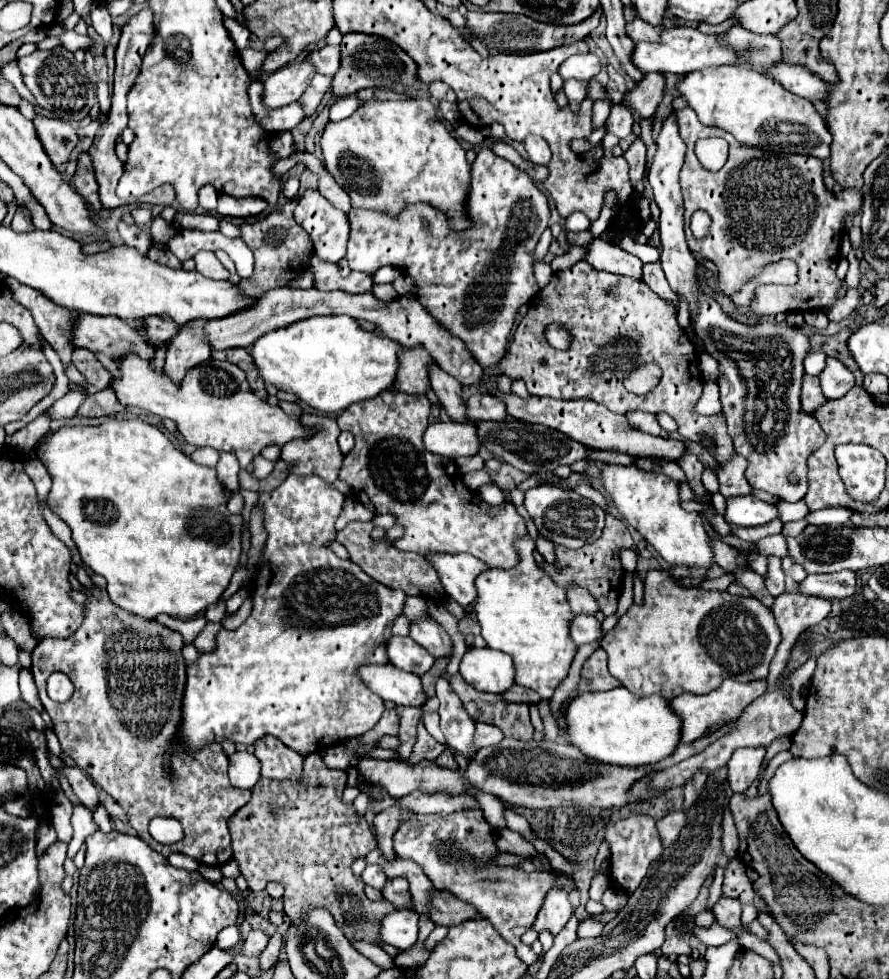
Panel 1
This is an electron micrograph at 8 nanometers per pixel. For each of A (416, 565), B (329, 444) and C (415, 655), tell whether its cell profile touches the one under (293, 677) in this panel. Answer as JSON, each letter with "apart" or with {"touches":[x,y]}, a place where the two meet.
{"A":{"touches":[376,579]},"B":{"touches":[312,474]},"C":{"touches":[385,648]}}

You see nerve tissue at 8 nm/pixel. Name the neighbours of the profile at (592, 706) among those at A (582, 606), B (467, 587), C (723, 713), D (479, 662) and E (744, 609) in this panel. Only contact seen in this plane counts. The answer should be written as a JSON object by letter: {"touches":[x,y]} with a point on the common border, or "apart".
{"A":"apart","B":"apart","C":{"touches":[677,716]},"D":"apart","E":{"touches":[645,695]}}

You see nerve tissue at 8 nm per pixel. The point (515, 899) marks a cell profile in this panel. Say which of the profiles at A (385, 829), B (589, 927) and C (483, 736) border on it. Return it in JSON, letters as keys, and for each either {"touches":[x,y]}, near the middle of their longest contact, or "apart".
{"A":{"touches":[393,835]},"B":"apart","C":"apart"}

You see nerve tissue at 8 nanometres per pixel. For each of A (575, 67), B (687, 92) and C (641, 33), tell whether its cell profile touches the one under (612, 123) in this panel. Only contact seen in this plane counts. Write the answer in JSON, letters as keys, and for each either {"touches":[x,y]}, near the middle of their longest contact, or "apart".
{"A":"apart","B":"apart","C":"apart"}

